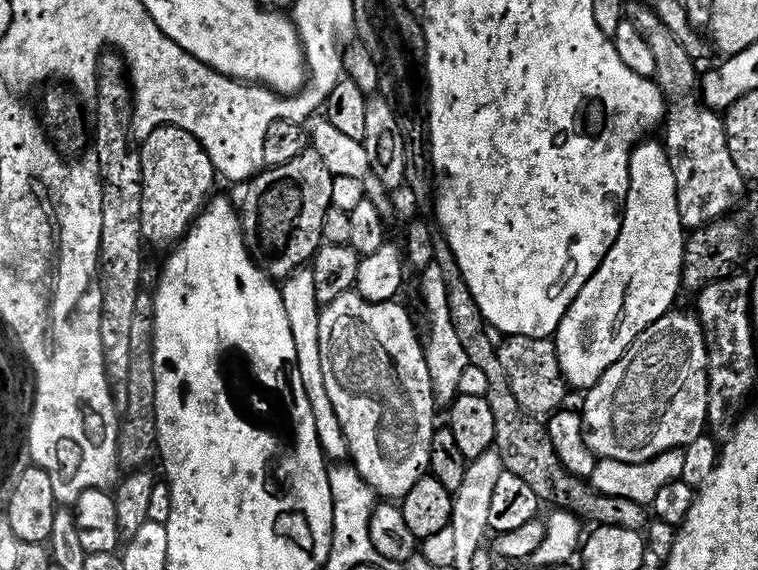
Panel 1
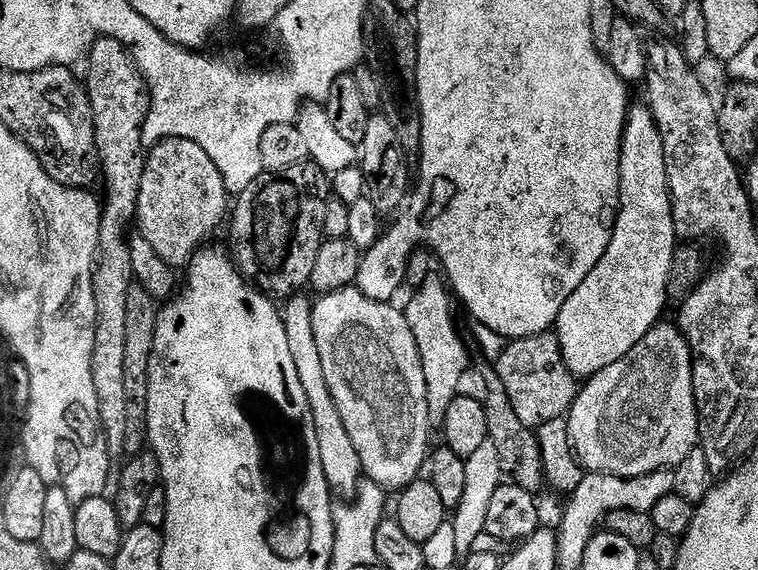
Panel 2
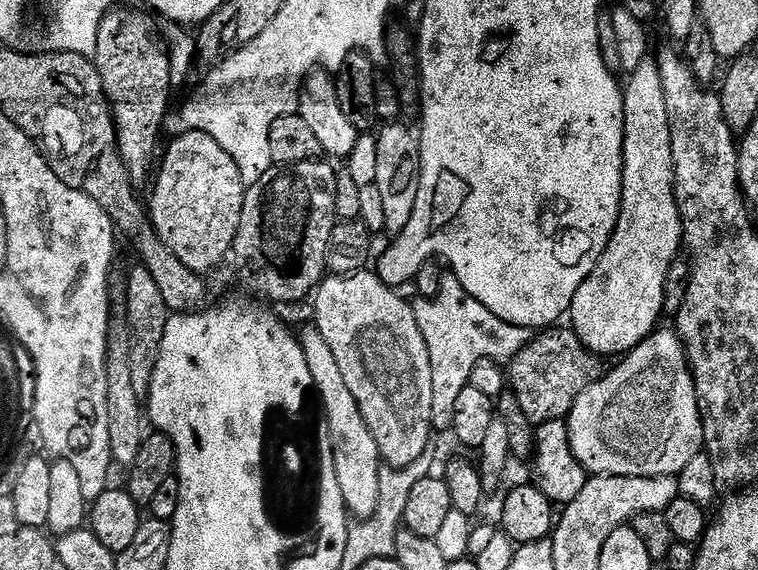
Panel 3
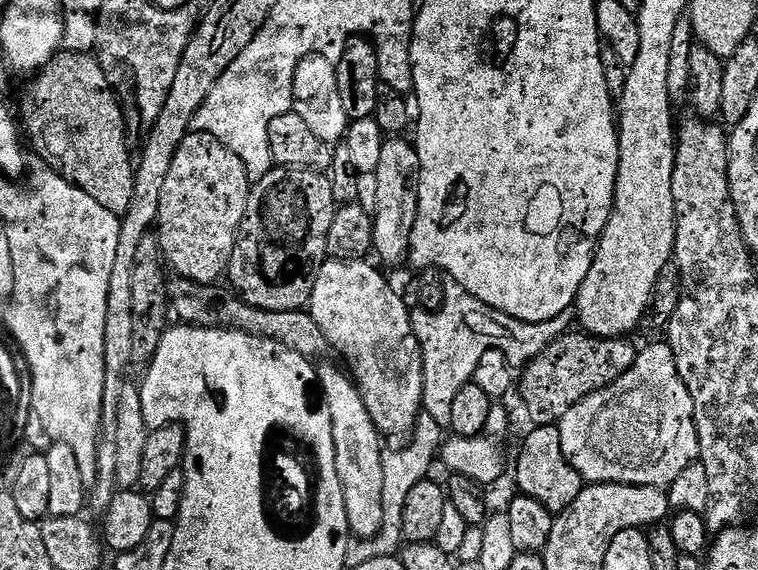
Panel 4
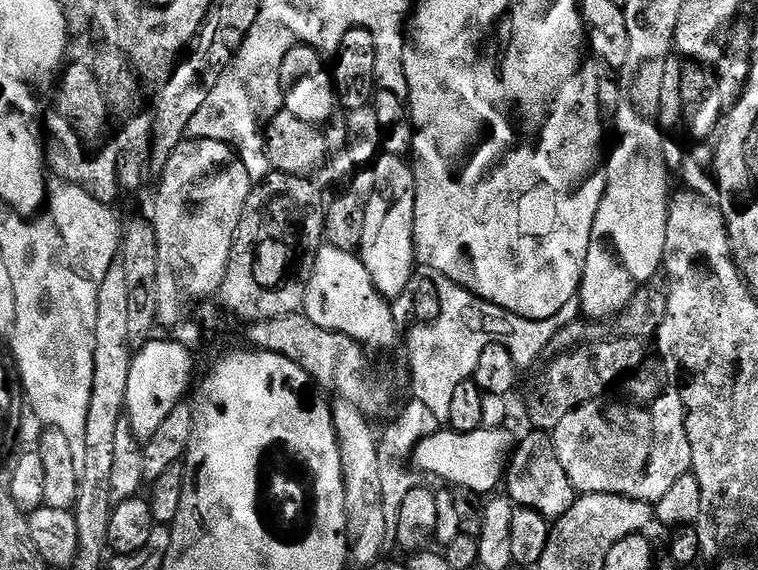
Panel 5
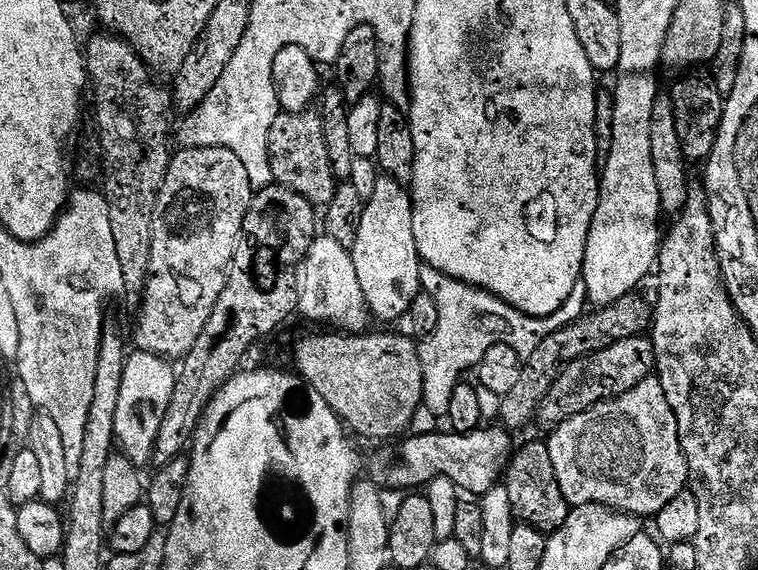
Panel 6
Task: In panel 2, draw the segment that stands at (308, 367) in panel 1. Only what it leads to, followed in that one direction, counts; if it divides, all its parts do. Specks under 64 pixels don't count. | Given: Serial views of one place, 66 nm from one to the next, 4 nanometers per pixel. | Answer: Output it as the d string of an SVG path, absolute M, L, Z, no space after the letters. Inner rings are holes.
M297 294L291 297L287 304L288 309L285 307L282 312L286 334L290 338L294 366L298 366L298 378L302 378L302 390L306 390L306 402L310 402L314 430L318 434L319 456L322 458L323 470L326 471L327 484L339 501L342 499L349 504L355 500L362 480L361 462L322 374L321 357L318 355L317 343L314 340L314 325L311 321L313 301L309 298L307 300L303 294Z

